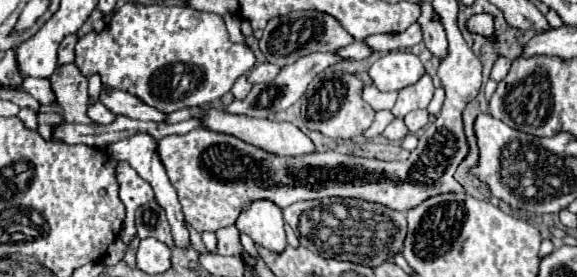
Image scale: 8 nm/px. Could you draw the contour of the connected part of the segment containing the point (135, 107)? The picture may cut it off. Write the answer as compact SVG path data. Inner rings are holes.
M102 86L100 102L116 116L128 116L134 120L154 120L154 122L162 122L166 118L164 112L160 112L160 110L144 104L136 96L122 92L122 90L116 90L116 88Z

